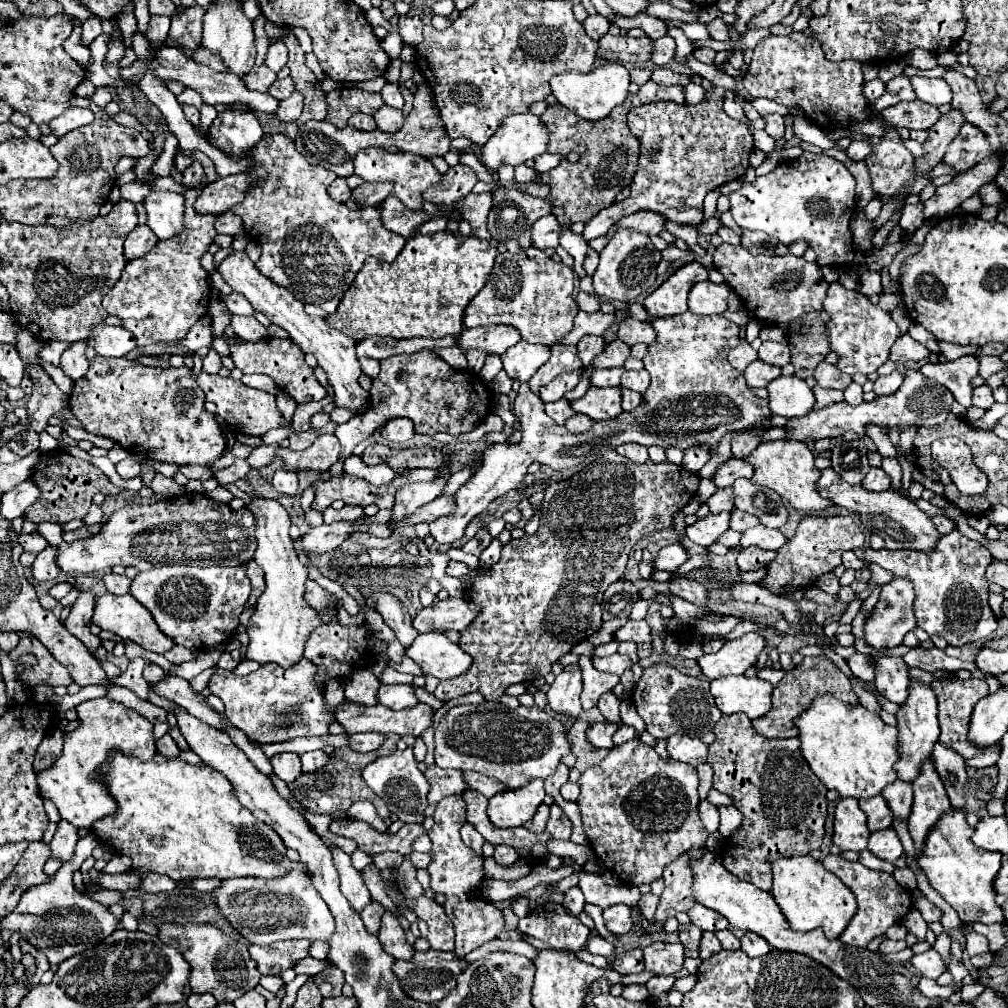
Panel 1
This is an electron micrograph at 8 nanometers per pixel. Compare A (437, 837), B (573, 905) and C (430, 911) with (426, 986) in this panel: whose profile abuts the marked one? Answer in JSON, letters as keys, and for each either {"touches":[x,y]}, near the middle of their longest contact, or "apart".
{"A":{"touches":[456,954]},"B":"apart","C":{"touches":[440,951]}}

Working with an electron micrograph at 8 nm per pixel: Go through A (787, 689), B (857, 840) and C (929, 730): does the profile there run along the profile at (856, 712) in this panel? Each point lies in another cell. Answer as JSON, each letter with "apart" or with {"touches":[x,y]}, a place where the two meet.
{"A":{"touches":[812,703]},"B":{"touches":[849,797]},"C":{"touches":[899,752]}}

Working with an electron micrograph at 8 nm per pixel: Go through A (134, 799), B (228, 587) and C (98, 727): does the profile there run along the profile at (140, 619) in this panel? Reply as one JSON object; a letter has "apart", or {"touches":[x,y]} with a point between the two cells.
{"A":"apart","B":{"touches":[153,618]},"C":"apart"}

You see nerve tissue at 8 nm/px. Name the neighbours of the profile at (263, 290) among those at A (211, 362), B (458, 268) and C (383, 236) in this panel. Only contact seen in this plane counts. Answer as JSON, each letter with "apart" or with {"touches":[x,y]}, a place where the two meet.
{"A":"apart","B":{"touches":[338,330]},"C":{"touches":[278,284]}}

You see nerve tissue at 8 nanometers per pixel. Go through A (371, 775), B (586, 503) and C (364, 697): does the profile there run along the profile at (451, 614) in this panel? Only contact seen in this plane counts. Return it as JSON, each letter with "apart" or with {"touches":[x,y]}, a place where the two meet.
{"A":"apart","B":{"touches":[474,616]},"C":"apart"}

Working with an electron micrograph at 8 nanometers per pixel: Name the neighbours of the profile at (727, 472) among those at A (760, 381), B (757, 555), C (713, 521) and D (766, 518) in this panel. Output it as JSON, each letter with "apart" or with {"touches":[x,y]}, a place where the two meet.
{"A":"apart","B":"apart","C":"apart","D":{"touches":[740,477]}}

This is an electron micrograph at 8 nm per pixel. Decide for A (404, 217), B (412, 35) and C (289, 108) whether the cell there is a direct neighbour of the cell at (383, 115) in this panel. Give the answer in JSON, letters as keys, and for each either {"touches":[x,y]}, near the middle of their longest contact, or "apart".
{"A":"apart","B":"apart","C":"apart"}

